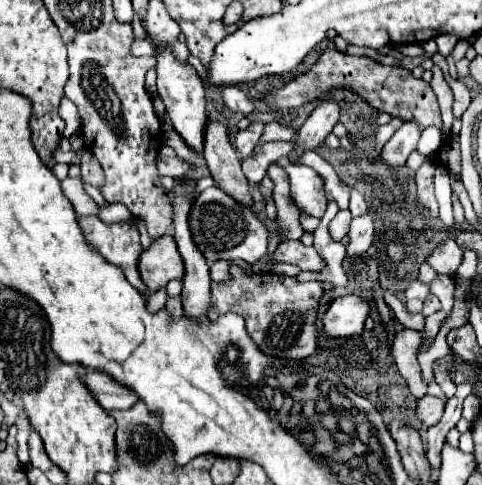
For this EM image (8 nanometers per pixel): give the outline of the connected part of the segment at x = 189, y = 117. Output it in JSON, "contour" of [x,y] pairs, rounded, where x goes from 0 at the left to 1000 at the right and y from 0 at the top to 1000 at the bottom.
{"contour":[[[328,105],[328,196],[336,200],[340,216],[344,216],[344,233],[365,266],[365,274],[382,287],[382,295],[419,315],[423,307],[423,266],[427,266],[427,204],[423,204],[423,175],[407,151],[402,138],[394,138],[390,130],[373,130],[361,126],[361,118],[353,118],[353,105]]]}

